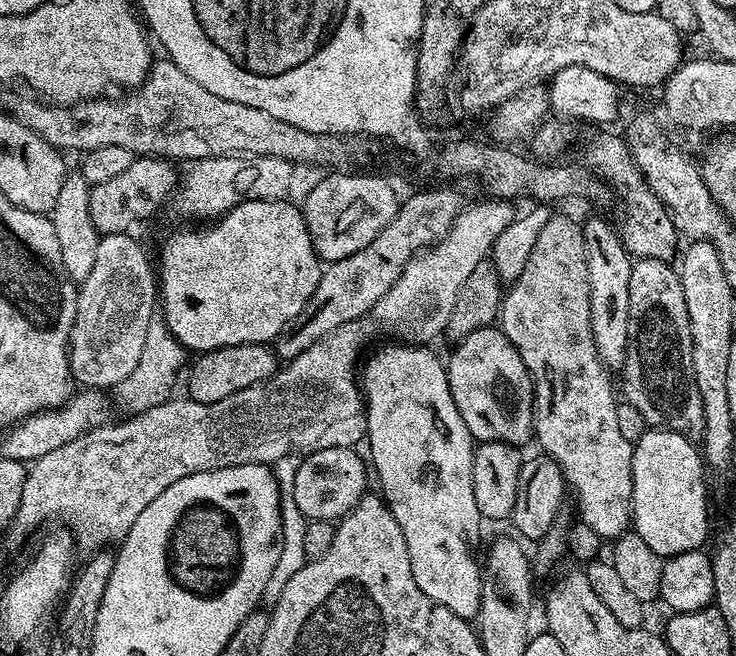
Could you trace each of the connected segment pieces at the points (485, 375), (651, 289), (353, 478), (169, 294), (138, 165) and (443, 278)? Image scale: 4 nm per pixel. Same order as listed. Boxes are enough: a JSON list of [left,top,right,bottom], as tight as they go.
[[446,326,532,446],[622,258,703,438],[294,448,370,521],[158,199,322,354],[90,156,178,236],[370,198,518,346]]

